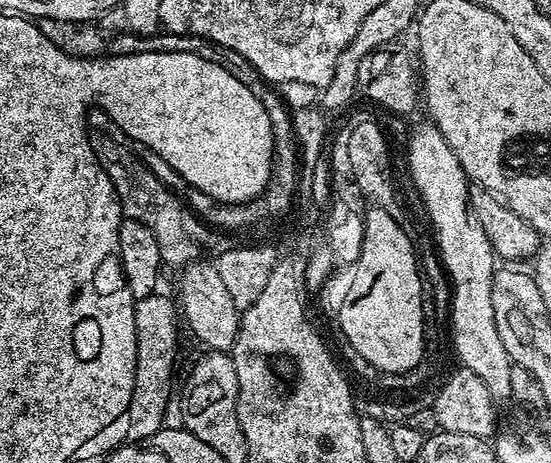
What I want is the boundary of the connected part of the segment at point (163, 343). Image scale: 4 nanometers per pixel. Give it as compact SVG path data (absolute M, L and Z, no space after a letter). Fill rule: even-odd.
M154 291L149 297L142 297L133 306L135 311L135 331L139 332L141 343L141 360L138 365L141 372L137 373L137 392L133 400L132 410L132 428L129 432L128 440L133 443L139 443L153 438L165 424L165 408L171 399L169 393L169 380L173 377L173 360L177 357L177 321L179 325L179 309L169 297L160 297L160 292Z

